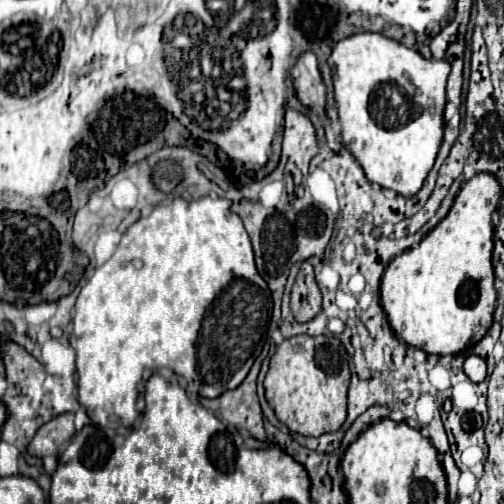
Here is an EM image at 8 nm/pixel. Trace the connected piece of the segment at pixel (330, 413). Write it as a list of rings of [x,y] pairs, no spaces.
[[[295,335],[285,339],[271,357],[265,377],[265,397],[277,419],[291,431],[319,437],[337,431],[345,423],[349,383],[349,353],[341,345],[339,337]]]

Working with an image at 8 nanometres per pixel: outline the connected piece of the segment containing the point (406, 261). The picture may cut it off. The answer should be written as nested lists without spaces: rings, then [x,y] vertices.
[[[477,173],[473,179],[465,181],[465,185],[461,187],[459,195],[455,197],[455,203],[451,207],[451,211],[447,213],[447,217],[413,249],[405,251],[403,255],[395,257],[385,273],[383,273],[383,279],[381,279],[381,303],[383,303],[383,309],[389,317],[389,323],[391,323],[391,329],[397,333],[397,337],[403,337],[409,345],[417,347],[417,349],[423,349],[425,353],[429,355],[457,355],[469,347],[473,347],[479,339],[483,339],[483,335],[489,331],[491,323],[493,323],[493,311],[495,311],[495,301],[497,301],[497,291],[495,291],[495,275],[493,275],[493,265],[491,265],[491,255],[493,255],[493,213],[499,209],[499,203],[501,203],[501,185],[499,181],[491,175],[491,173]]]

